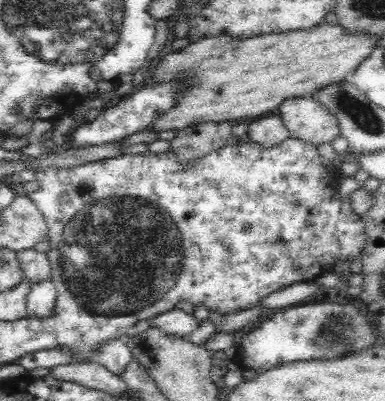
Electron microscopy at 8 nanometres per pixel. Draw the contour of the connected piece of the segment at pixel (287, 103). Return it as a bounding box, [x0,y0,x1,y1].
[278,97,340,147]

